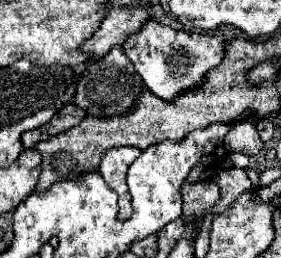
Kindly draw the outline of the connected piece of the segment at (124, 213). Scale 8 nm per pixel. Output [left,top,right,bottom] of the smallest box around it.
[99,148,141,220]

